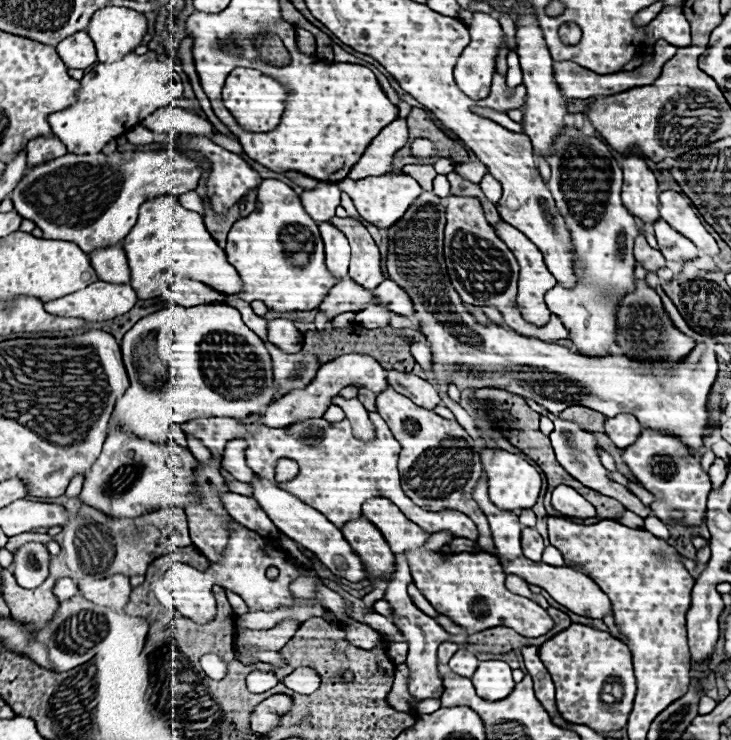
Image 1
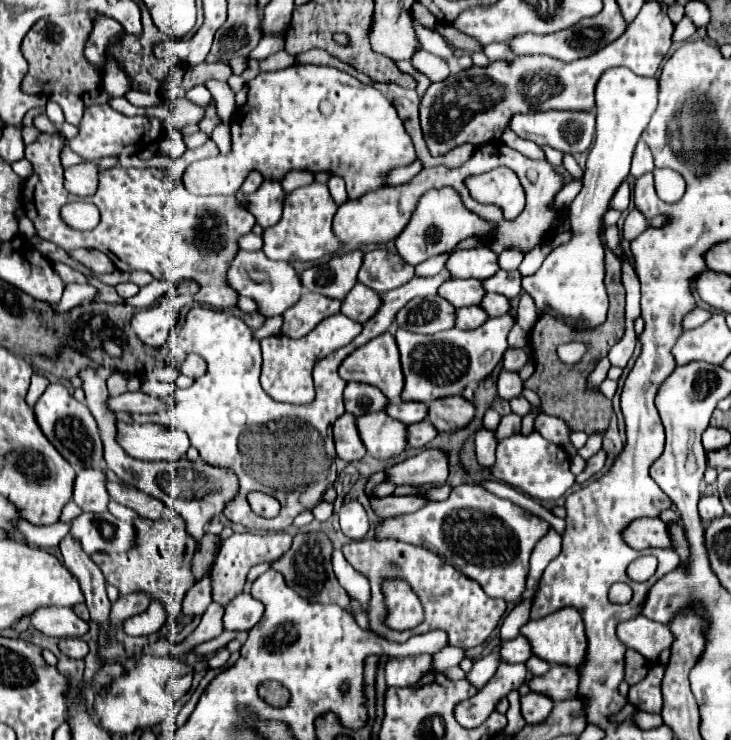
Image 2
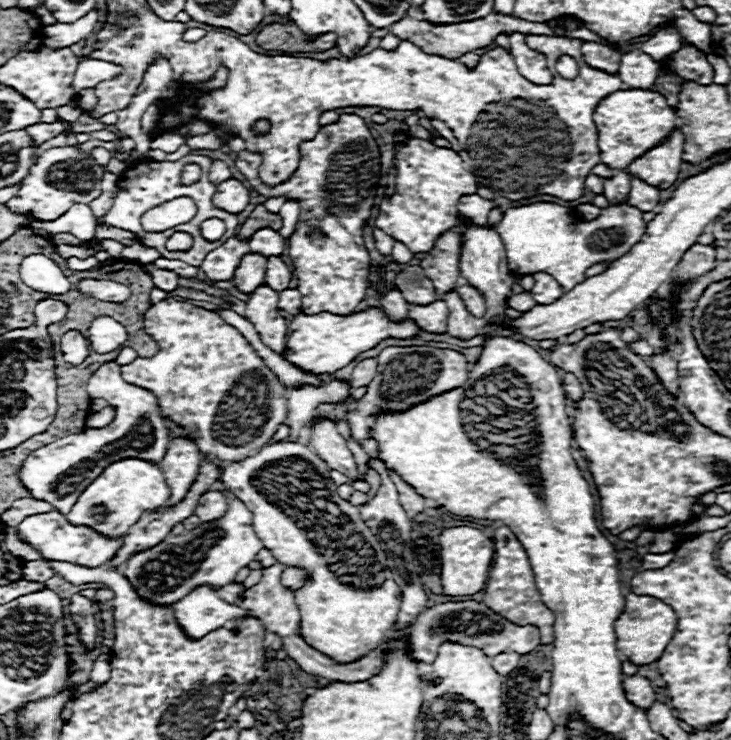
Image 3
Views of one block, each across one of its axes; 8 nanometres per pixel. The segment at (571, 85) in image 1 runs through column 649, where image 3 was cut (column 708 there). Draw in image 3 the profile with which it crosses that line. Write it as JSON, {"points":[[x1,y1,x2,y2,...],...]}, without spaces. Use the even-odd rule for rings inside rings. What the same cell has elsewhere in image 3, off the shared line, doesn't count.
{"points":[[684,42,684,44,686,46,682,50,668,56,670,68,676,74,680,74,684,80,690,80,690,82,696,82,696,84,712,84,714,70,708,64,706,54,700,52,698,48,694,48,688,42]]}

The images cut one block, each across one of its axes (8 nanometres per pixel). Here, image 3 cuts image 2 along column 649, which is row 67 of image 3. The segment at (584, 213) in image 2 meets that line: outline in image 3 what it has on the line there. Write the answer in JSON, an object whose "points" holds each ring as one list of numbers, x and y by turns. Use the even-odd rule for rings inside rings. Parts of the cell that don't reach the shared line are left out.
{"points":[[82,58,74,72,72,86,76,92,80,92,84,88,94,88,94,84,100,84,102,80,110,80,120,74,122,74,122,66,118,64,110,64,94,58]]}

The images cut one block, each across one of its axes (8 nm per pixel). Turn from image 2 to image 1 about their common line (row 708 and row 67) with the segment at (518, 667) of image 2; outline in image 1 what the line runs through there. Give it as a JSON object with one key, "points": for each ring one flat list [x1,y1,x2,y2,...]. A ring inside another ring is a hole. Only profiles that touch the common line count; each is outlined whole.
{"points":[[472,12,472,22,470,22,470,44,464,48,462,56,458,58,458,64,454,68,454,78,460,90,472,98,472,100,482,100,490,92,490,82,494,74,494,58,498,56,498,48,502,42,502,28,498,20,486,12]]}

